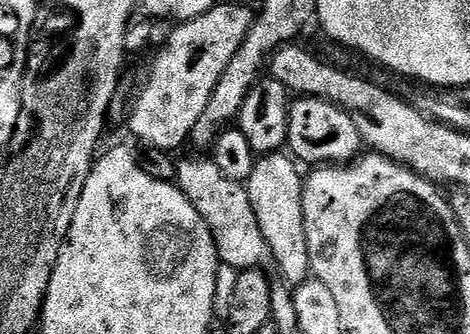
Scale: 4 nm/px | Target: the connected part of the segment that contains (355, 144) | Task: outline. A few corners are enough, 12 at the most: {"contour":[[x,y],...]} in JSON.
{"contour":[[314,96],[290,103],[287,148],[302,165],[363,152],[347,113]]}

